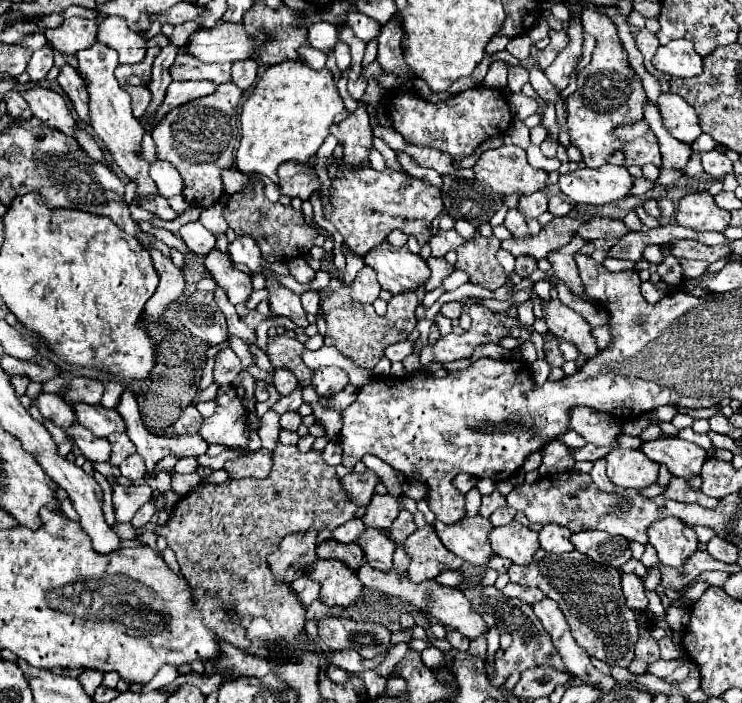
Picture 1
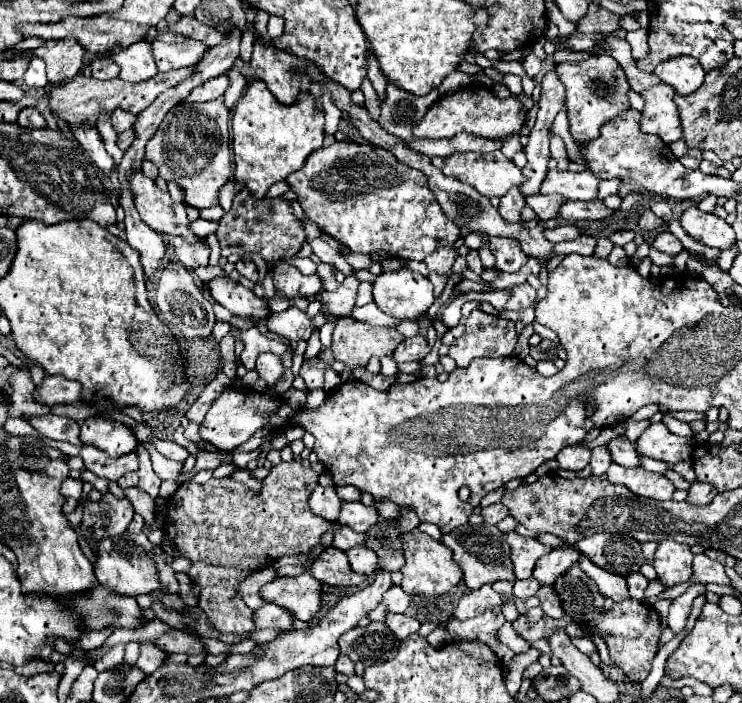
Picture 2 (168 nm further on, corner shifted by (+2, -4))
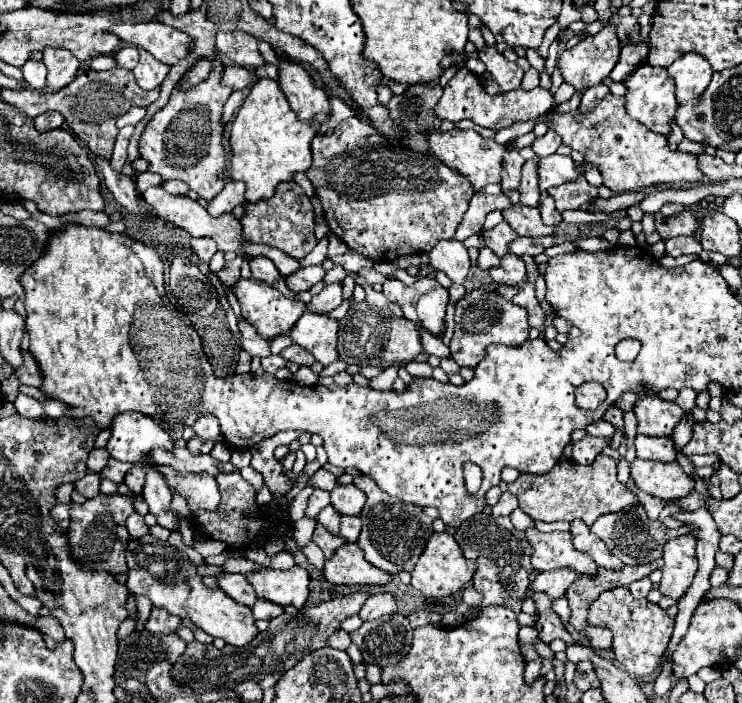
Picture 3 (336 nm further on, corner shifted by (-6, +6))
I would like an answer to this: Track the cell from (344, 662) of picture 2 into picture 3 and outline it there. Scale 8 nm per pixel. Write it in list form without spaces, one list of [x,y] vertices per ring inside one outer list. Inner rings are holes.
[[[340,629],[340,631],[336,631],[336,633],[333,633],[330,636],[330,639],[328,639],[328,646],[335,648],[335,649],[340,649],[346,651],[350,644],[352,643],[349,634]]]

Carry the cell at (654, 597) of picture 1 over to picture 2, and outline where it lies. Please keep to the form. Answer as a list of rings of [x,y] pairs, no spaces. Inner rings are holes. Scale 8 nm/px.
[[[632,573],[628,575],[628,593],[630,593],[630,599],[636,599],[636,601],[642,601],[644,599],[644,589],[648,585],[648,579],[642,575],[642,573]]]

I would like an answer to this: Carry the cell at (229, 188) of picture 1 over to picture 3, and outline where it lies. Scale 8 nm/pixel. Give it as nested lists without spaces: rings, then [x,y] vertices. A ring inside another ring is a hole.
[[[228,181],[226,187],[222,189],[220,195],[216,195],[210,205],[208,205],[208,213],[210,215],[224,215],[230,213],[236,205],[242,205],[244,199],[244,183],[242,181]]]

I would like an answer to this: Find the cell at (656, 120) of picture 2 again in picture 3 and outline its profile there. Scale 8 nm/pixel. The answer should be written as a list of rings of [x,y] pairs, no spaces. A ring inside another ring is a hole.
[[[640,65],[632,75],[628,75],[624,79],[624,85],[628,87],[628,95],[626,95],[626,105],[628,105],[628,115],[640,123],[644,123],[648,129],[668,135],[674,123],[674,115],[678,109],[678,101],[676,101],[676,85],[672,81],[672,77],[668,75],[668,71],[664,67],[654,67],[654,65]]]

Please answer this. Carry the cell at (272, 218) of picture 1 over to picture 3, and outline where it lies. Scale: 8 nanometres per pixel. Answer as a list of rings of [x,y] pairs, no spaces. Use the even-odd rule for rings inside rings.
[[[294,181],[280,183],[276,187],[276,193],[270,199],[264,199],[258,203],[246,203],[240,223],[242,223],[242,237],[246,241],[276,247],[296,259],[308,255],[314,249],[314,245],[318,243],[314,237],[312,203],[306,197],[306,193],[300,189],[300,185],[296,185]]]

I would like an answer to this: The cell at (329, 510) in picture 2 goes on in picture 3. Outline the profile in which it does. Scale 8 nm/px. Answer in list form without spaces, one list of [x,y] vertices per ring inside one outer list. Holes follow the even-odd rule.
[[[316,489],[312,493],[312,497],[308,499],[308,507],[306,507],[306,515],[308,517],[316,517],[324,507],[330,505],[330,491],[324,491],[324,489]]]

